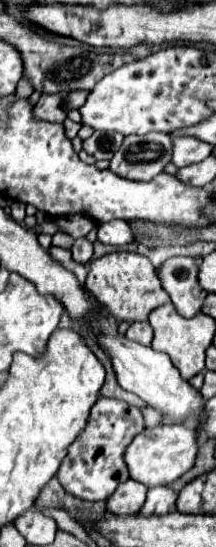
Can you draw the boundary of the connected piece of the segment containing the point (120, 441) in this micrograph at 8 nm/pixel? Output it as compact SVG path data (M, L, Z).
M101 398L99 402L95 402L85 430L69 446L67 456L57 472L63 490L85 502L107 500L119 484L129 480L129 470L123 460L123 452L129 446L129 442L143 430L145 422L139 408L113 398Z

